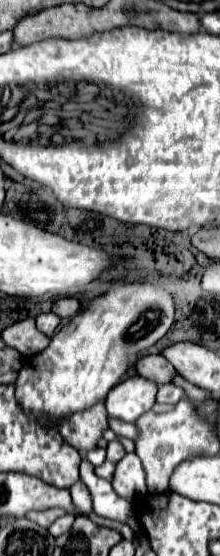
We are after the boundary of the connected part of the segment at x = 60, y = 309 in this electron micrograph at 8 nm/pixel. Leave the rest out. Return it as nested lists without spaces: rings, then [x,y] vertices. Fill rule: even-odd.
[[[63,298],[53,304],[53,312],[61,318],[73,318],[77,312],[81,312],[81,304],[75,298]]]

